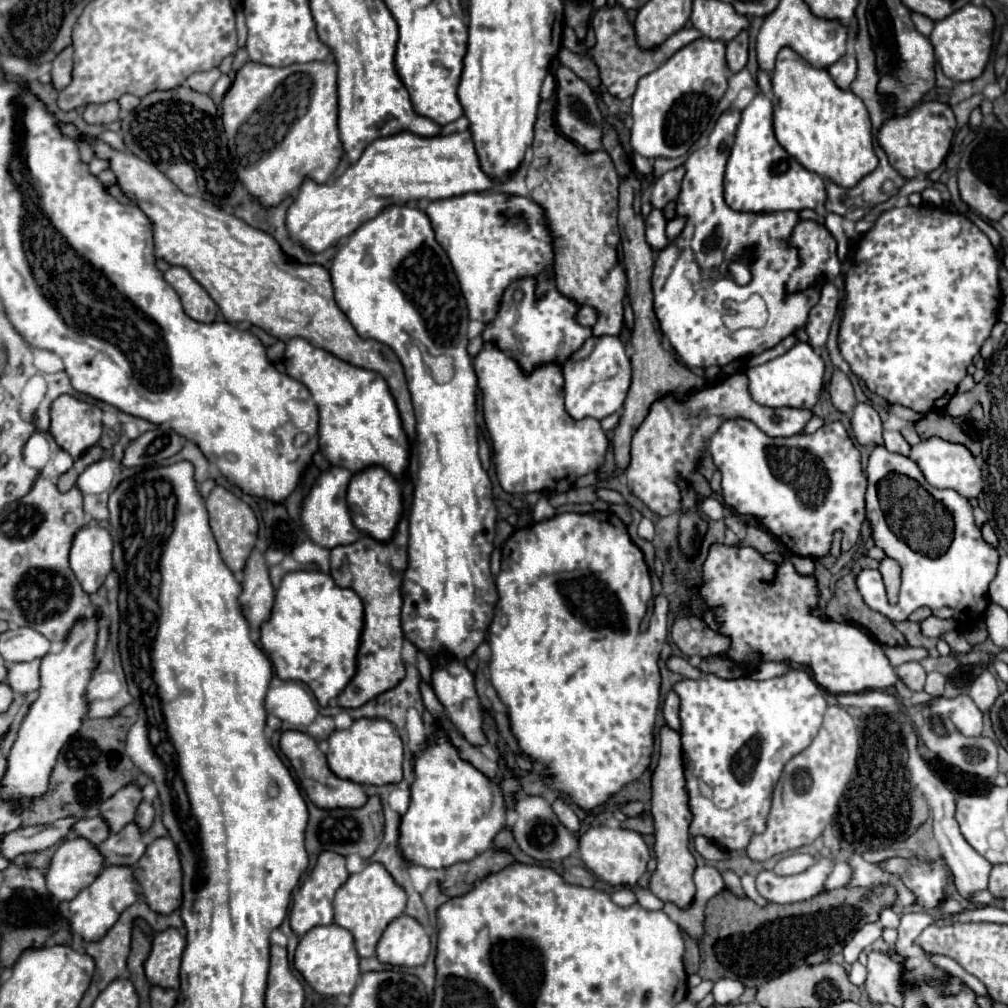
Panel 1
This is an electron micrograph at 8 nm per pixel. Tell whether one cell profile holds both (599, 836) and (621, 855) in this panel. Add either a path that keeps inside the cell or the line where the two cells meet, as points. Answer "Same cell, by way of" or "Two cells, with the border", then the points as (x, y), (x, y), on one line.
Same cell, by way of (612, 841)

